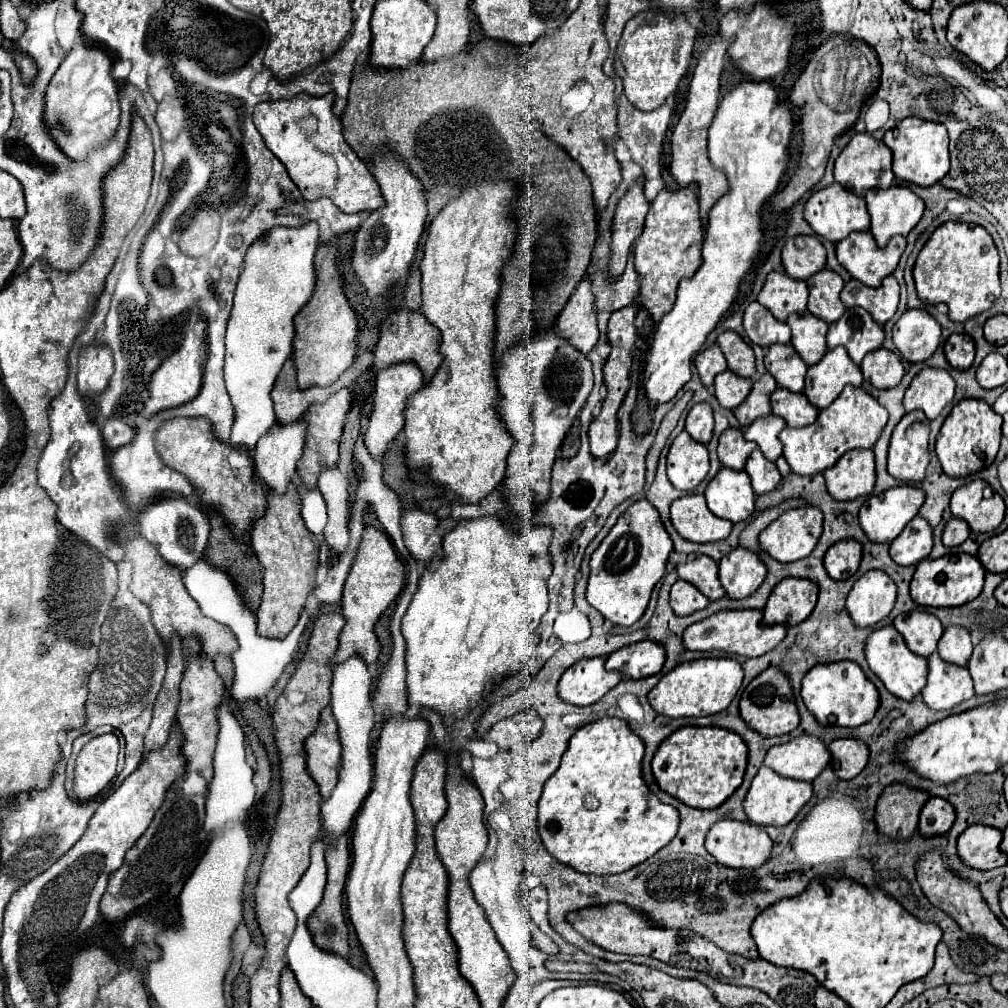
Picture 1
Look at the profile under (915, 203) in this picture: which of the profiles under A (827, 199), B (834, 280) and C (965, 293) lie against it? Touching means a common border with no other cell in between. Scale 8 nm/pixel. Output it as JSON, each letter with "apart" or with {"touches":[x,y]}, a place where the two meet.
{"A":{"touches":[868,212]},"B":"apart","C":"apart"}

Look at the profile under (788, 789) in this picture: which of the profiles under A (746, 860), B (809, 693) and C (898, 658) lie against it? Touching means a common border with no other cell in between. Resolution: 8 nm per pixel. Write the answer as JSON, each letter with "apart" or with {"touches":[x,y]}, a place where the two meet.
{"A":{"touches":[753,824]},"B":"apart","C":"apart"}

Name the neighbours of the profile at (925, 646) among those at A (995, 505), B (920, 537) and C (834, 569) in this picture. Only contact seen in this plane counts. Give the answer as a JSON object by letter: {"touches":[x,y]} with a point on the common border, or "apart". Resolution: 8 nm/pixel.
{"A":"apart","B":"apart","C":"apart"}

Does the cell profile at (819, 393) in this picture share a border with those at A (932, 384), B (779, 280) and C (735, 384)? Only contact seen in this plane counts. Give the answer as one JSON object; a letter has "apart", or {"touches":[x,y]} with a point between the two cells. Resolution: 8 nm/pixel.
{"A":"apart","B":"apart","C":"apart"}

